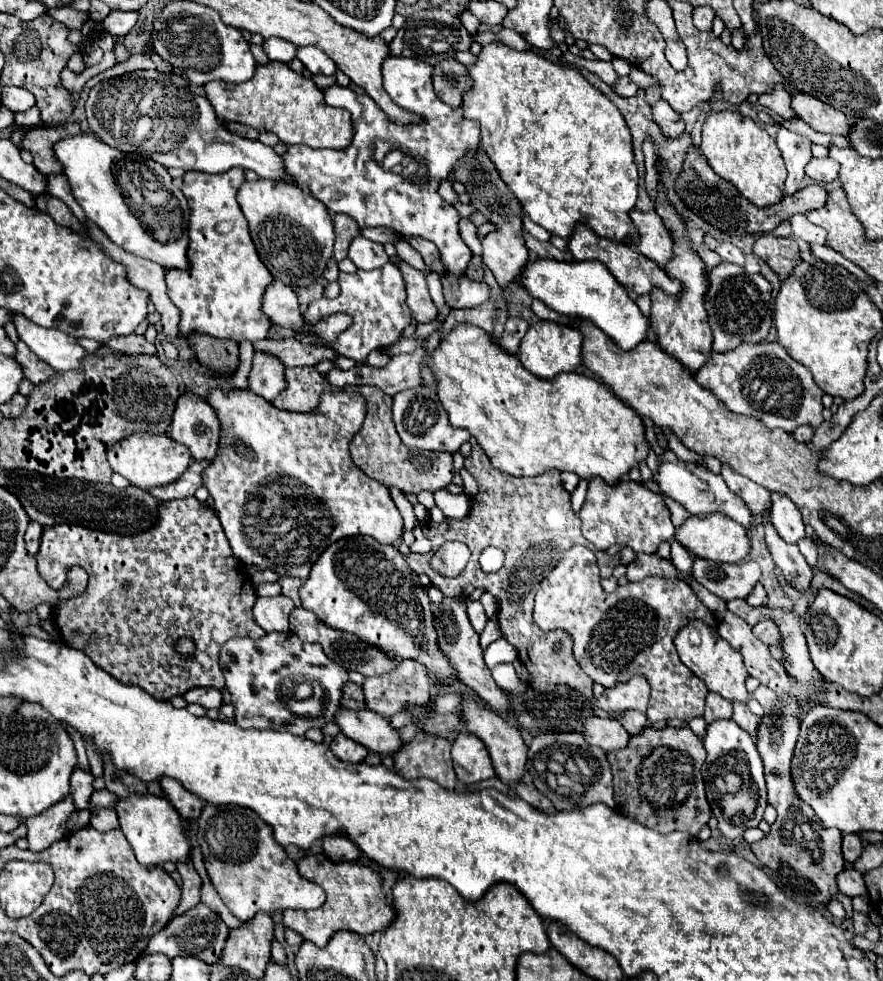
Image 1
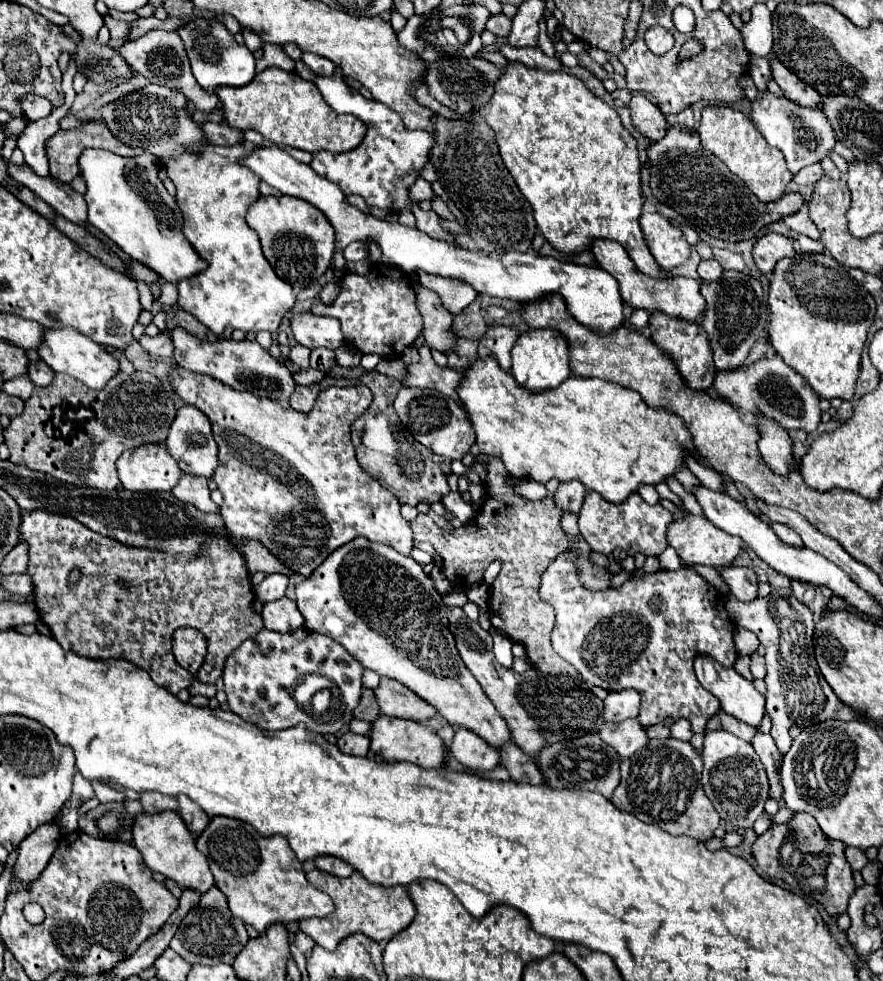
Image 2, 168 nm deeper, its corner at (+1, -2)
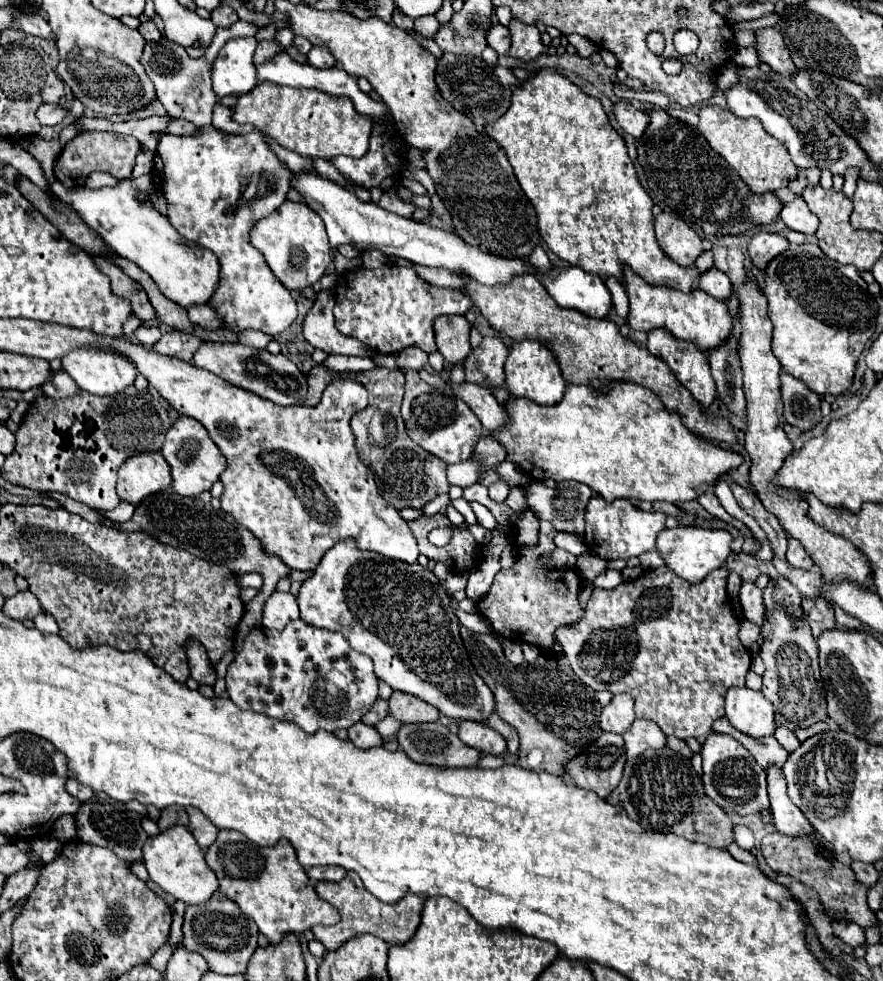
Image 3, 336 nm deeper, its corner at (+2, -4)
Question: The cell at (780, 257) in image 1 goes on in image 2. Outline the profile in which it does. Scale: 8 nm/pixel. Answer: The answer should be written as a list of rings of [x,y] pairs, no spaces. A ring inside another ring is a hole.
[[[767,233],[753,247],[755,265],[759,267],[759,271],[763,275],[771,275],[777,261],[781,261],[783,257],[789,257],[789,255],[795,255],[793,239],[789,239],[785,235],[777,235],[777,233]]]

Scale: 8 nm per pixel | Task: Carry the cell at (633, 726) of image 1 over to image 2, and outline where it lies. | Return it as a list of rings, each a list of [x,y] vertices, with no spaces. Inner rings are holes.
[[[657,723],[651,727],[645,727],[645,733],[649,735],[649,739],[665,739],[665,737],[669,737],[669,727],[663,723]]]

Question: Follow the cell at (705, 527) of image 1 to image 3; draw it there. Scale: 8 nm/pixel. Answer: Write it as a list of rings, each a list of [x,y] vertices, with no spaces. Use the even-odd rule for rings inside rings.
[[[676,527],[676,529],[664,529],[658,533],[656,551],[664,559],[666,567],[670,567],[678,577],[694,585],[694,583],[700,583],[710,571],[724,565],[726,557],[730,555],[730,543],[732,543],[732,535],[724,529]]]

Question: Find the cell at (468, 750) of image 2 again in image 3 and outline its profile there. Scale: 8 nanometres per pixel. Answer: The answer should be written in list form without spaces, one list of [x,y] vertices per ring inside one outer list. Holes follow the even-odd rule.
[[[460,721],[460,731],[458,737],[470,745],[480,749],[482,753],[492,753],[492,755],[502,755],[506,751],[506,739],[494,731],[488,723],[478,723],[478,721]]]

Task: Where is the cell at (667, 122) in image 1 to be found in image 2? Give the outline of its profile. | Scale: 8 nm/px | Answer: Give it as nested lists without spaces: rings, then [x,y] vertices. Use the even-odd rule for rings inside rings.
[[[635,95],[629,103],[629,109],[631,109],[633,125],[637,127],[637,131],[641,131],[641,135],[649,137],[651,141],[659,141],[665,137],[669,125],[665,115],[655,103],[651,103],[643,95]]]

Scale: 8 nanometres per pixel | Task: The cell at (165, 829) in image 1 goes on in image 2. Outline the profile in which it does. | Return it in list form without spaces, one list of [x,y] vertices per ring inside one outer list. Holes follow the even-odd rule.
[[[161,811],[161,815],[137,815],[133,823],[133,845],[143,855],[145,865],[151,871],[163,873],[167,879],[173,879],[179,883],[179,887],[191,887],[199,893],[205,893],[215,881],[209,871],[205,855],[201,855],[195,847],[195,841],[185,827],[183,819],[175,811]]]

